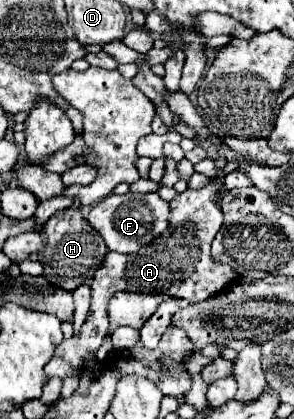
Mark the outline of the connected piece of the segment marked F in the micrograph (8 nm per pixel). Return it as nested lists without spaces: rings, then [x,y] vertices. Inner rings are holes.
[[[130,193],[108,195],[98,205],[94,205],[86,217],[86,221],[104,237],[108,251],[134,253],[134,251],[138,251],[138,247],[156,239],[154,235],[160,235],[162,231],[166,231],[166,223],[170,217],[170,205],[166,201],[162,201],[158,193],[146,193],[146,195],[132,197],[132,199],[130,197],[132,197]]]

